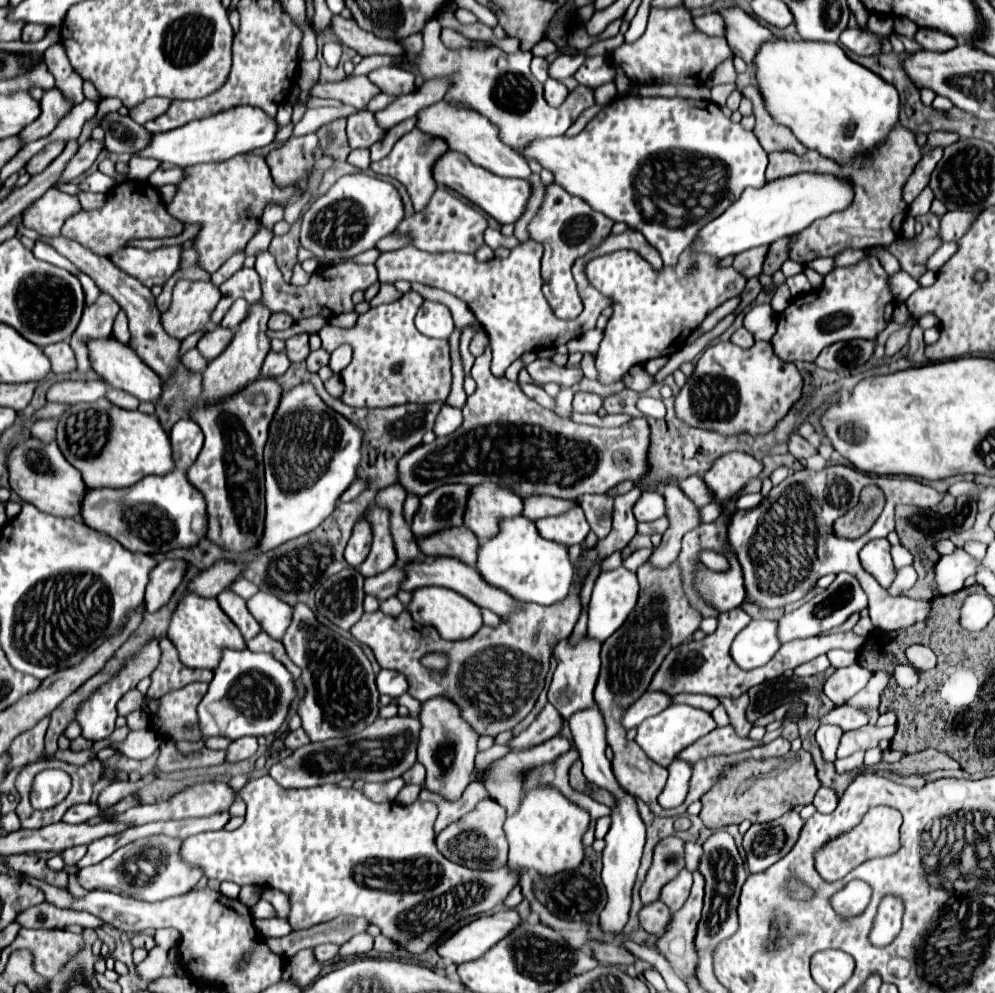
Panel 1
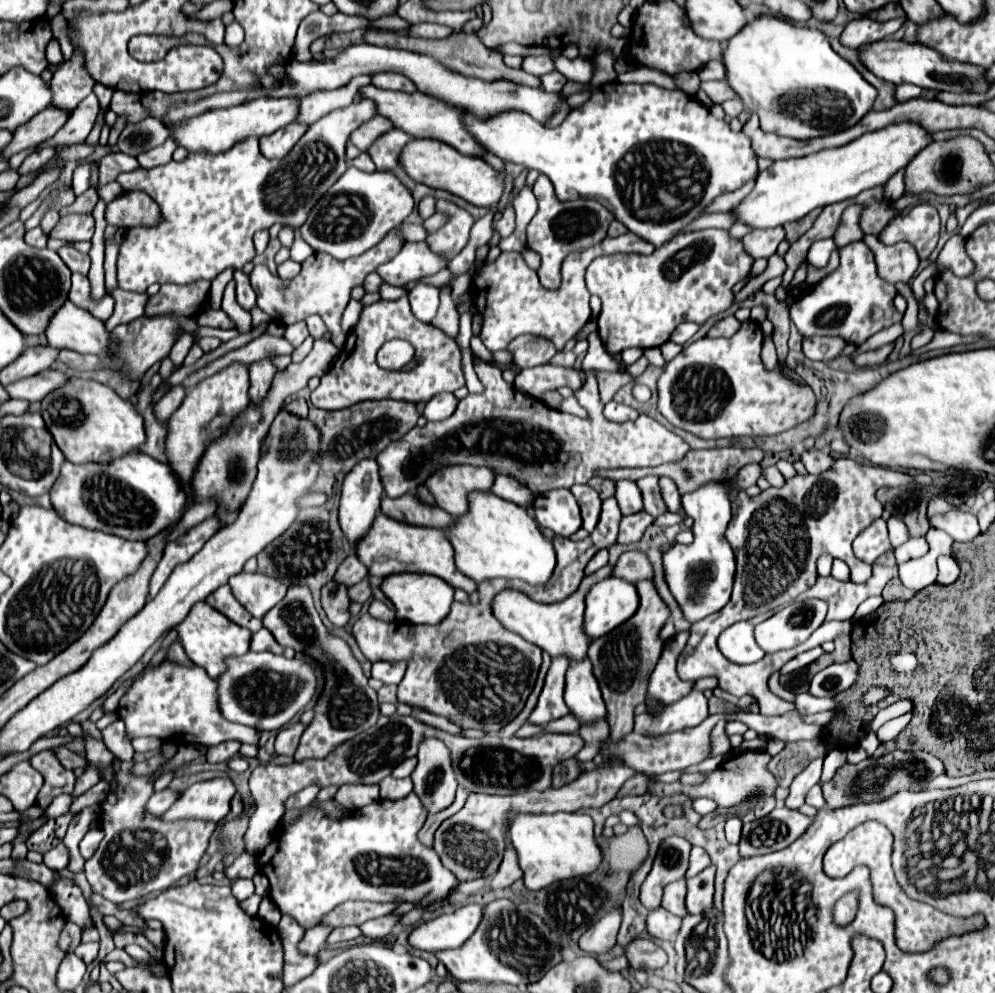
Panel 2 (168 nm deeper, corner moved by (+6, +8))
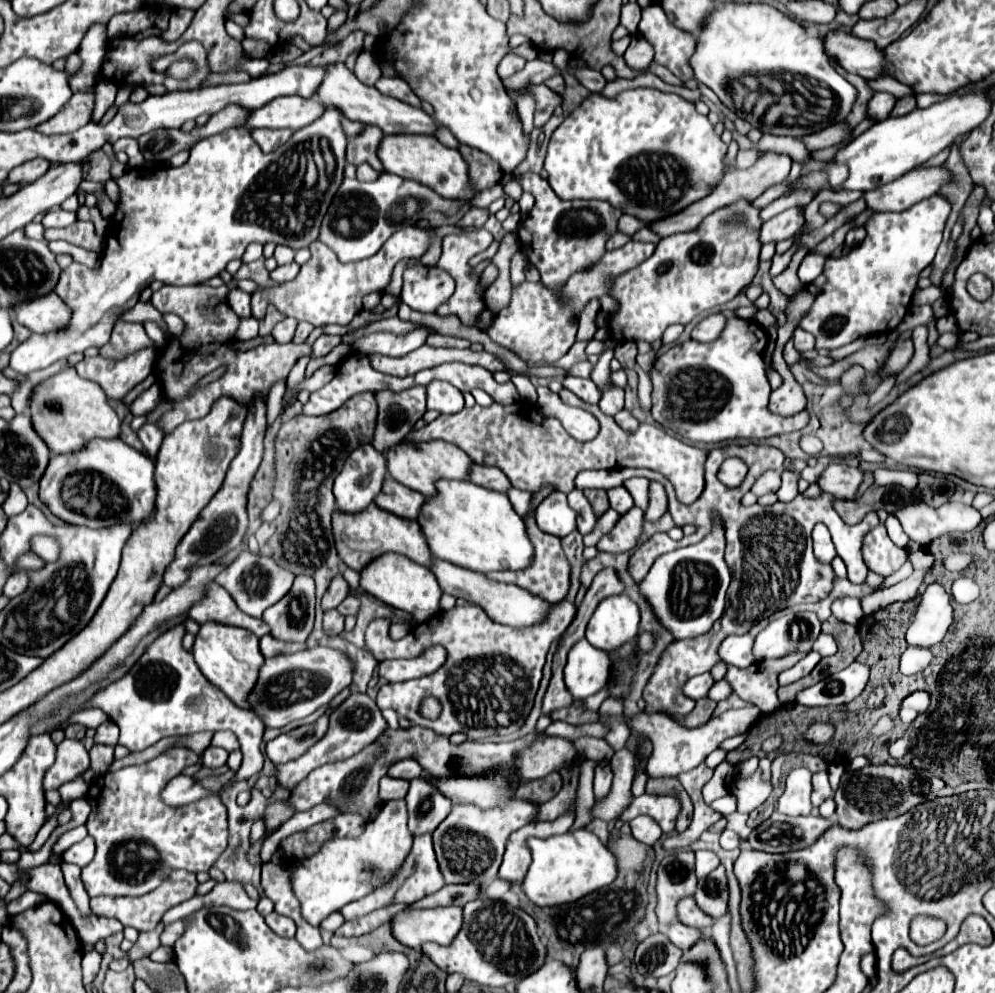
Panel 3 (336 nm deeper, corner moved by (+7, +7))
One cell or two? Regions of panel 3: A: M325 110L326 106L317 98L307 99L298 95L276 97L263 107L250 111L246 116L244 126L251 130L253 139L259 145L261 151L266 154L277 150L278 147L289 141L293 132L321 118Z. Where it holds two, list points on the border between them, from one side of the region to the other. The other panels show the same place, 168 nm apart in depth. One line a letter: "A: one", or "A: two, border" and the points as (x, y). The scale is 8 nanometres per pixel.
A: two, border (251, 130), (259, 127), (287, 127), (293, 131)

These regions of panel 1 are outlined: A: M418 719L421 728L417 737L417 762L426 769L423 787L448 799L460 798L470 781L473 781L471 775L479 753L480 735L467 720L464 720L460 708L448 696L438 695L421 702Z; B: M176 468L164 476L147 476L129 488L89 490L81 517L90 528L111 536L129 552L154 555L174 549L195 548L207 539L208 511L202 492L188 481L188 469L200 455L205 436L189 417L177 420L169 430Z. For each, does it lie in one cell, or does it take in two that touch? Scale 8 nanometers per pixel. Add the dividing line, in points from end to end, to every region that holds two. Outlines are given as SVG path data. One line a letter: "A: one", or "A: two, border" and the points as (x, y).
A: one
B: one

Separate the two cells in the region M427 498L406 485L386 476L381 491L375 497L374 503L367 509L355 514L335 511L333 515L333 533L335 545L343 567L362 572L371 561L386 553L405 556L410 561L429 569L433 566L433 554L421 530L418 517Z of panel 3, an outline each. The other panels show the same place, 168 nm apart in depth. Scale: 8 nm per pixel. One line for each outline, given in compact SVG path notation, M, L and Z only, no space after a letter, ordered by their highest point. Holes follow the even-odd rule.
M386 476L381 491L375 497L377 507L406 520L418 520L427 498L406 485Z
M371 503L367 509L355 514L335 511L332 519L335 545L343 567L362 572L371 561L386 553L405 556L410 561L429 569L433 566L433 554L421 530L418 520L406 520L393 513L383 511L377 504Z

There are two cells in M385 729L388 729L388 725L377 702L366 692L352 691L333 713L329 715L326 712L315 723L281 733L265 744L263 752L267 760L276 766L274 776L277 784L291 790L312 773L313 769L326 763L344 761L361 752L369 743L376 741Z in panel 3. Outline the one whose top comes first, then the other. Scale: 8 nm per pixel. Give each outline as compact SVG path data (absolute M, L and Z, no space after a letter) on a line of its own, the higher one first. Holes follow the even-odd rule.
M352 691L349 697L329 715L327 732L320 741L312 745L301 757L284 764L275 765L276 782L279 786L291 790L299 785L309 773L312 773L313 769L326 765L326 763L344 761L344 759L361 752L365 746L369 746L369 743L376 741L385 729L388 729L388 725L377 702L371 699L366 692Z
M326 712L315 723L301 725L292 731L281 733L263 747L267 760L276 765L301 757L312 745L322 739L327 732L328 724L329 714Z

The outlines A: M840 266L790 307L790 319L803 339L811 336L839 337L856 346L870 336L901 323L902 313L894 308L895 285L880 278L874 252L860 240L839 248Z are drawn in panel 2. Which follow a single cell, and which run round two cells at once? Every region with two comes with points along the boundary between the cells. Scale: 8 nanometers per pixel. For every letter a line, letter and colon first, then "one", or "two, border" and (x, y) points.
A: one

